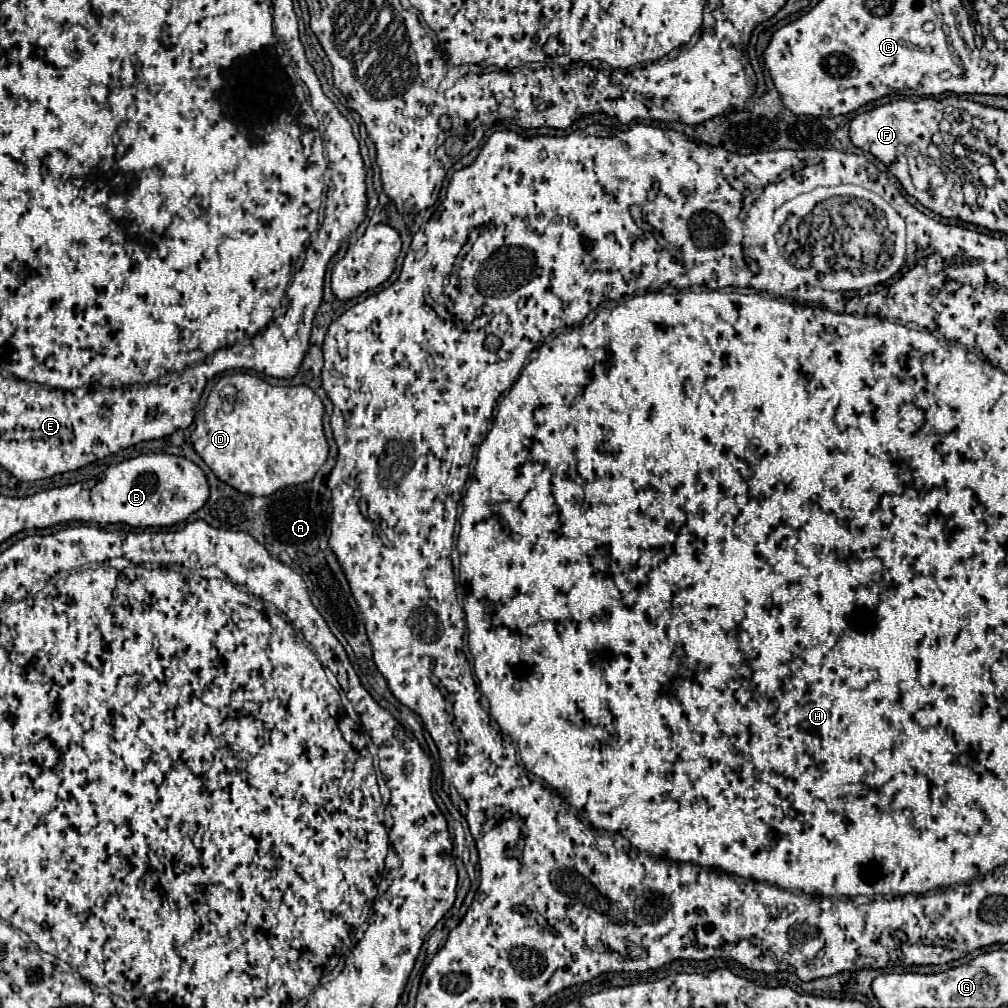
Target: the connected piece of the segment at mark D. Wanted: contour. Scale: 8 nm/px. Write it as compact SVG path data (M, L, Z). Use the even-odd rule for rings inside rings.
M234 373L222 377L216 387L210 391L208 401L204 405L202 425L192 431L192 443L196 453L204 459L204 463L212 469L212 473L246 495L272 495L278 489L312 481L322 463L328 457L328 441L324 435L324 405L320 397L308 385L280 385L274 387L260 377L248 373ZM232 385L236 389L228 399L220 397L220 389ZM224 405L232 405L232 411L224 411Z

